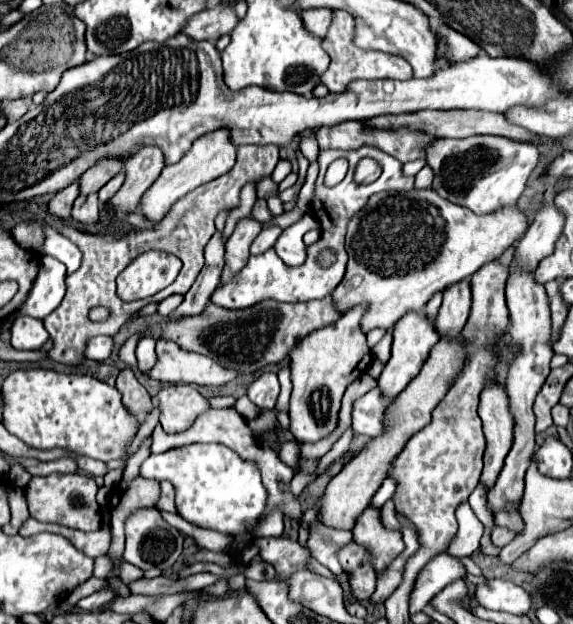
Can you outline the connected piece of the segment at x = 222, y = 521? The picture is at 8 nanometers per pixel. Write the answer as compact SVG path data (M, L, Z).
M193 443L193 445L183 445L183 447L175 447L169 449L165 453L159 455L149 455L145 459L145 463L141 465L141 475L145 479L155 479L155 481L171 481L175 487L175 507L177 513L203 529L213 529L219 531L223 535L241 535L249 531L249 523L255 521L255 517L259 517L265 507L267 507L267 489L261 483L261 475L259 469L255 467L255 463L251 461L243 461L239 455L235 455L235 451L231 451L225 445L219 443Z

